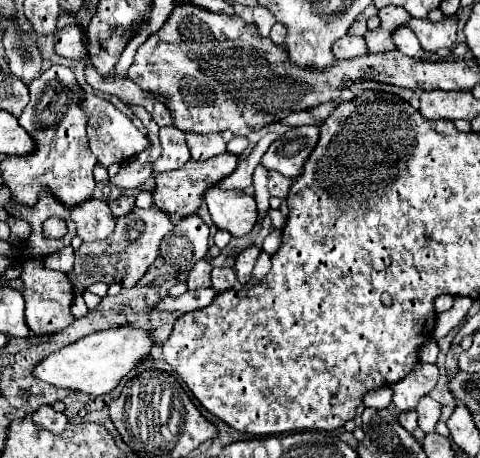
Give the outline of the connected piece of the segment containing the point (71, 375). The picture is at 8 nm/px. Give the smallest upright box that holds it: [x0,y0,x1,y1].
[33,327,151,395]

